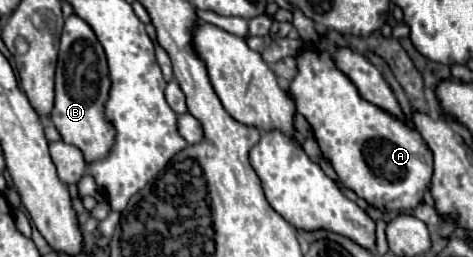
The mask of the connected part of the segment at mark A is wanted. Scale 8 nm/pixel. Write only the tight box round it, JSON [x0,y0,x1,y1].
[291,49,433,211]

